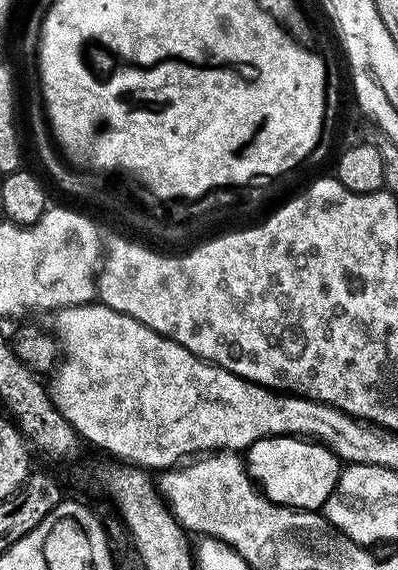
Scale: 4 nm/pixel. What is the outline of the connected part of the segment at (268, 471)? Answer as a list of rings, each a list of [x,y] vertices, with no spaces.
[[[267,436],[264,440],[255,440],[247,448],[246,467],[252,481],[264,493],[266,499],[287,508],[302,508],[306,512],[315,512],[323,509],[325,502],[330,498],[342,471],[342,461],[325,444],[318,444],[311,438]]]

